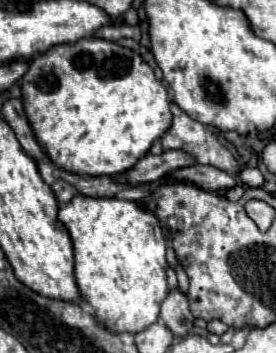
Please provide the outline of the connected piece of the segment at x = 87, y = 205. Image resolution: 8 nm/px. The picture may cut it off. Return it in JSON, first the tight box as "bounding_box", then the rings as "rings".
{"bounding_box":[58,195,168,333],"rings":[[[76,195],[60,207],[58,219],[68,229],[74,245],[74,277],[82,299],[98,313],[98,321],[114,333],[138,333],[158,321],[160,303],[168,295],[166,285],[166,237],[158,219],[142,209],[136,201]]]}

